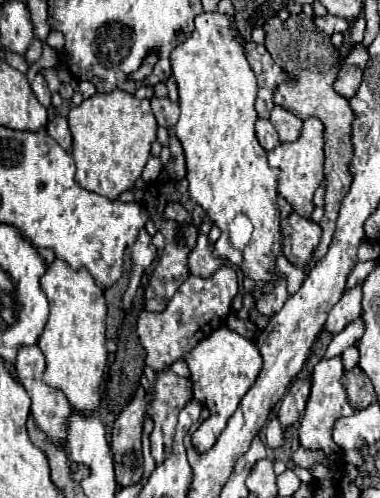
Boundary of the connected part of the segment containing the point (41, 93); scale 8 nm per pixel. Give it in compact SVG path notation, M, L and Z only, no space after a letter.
M36 74L36 78L34 78L34 82L32 82L32 90L34 90L34 94L36 94L36 98L38 98L38 102L42 104L42 106L50 106L50 90L48 90L48 86L46 86L46 80L44 80L44 76L42 74Z

